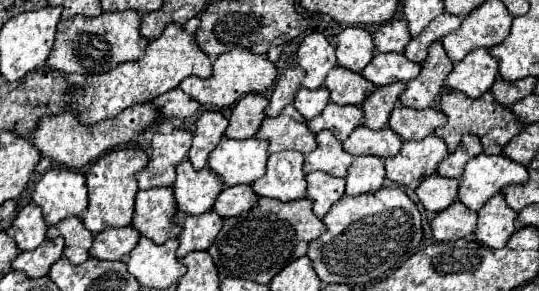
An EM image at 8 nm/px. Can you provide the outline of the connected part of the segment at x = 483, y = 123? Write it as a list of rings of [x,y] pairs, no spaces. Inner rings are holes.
[[[447,90],[447,92],[441,92],[439,102],[441,102],[441,112],[447,116],[447,124],[435,128],[435,136],[445,140],[449,152],[457,150],[463,134],[475,134],[475,136],[479,136],[485,154],[501,154],[501,148],[523,130],[523,126],[515,118],[515,114],[507,106],[499,104],[491,92],[487,92],[479,98],[467,98],[465,94]]]

